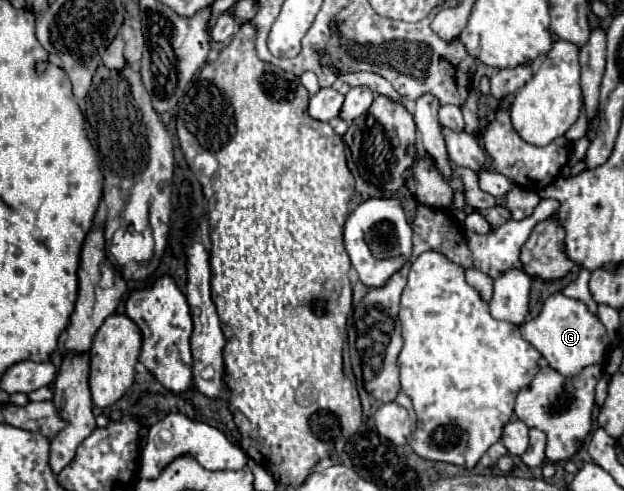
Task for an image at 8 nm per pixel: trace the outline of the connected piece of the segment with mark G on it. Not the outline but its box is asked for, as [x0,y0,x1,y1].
[519,292,607,376]

